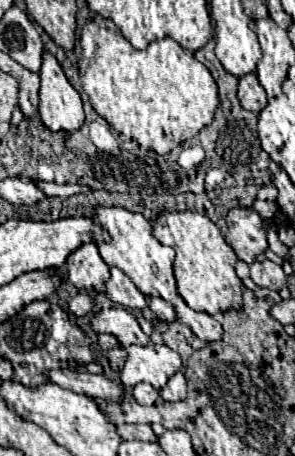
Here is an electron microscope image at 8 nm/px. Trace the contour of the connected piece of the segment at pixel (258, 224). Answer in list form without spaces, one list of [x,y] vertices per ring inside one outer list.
[[[232,208],[226,214],[226,242],[232,246],[236,256],[246,264],[252,264],[258,254],[268,248],[266,226],[270,220],[262,218],[254,208]]]

